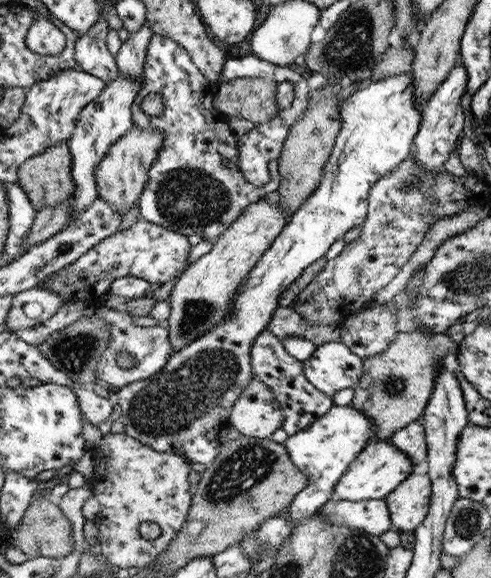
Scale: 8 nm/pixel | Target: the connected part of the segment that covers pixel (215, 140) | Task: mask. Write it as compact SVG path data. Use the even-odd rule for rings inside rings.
M154 34L149 40L144 62L143 86L132 104L132 121L139 128L158 128L164 136L157 158L148 170L148 179L139 199L139 212L143 221L166 227L185 237L200 236L203 240L215 240L235 222L243 209L279 188L281 179L278 159L270 160L270 180L263 186L249 183L238 167L238 137L228 123L229 117L213 106L213 97L219 85L207 80L191 60L190 54L178 43L163 35ZM157 93L163 98L164 111L160 117L145 115L140 104L147 94Z

